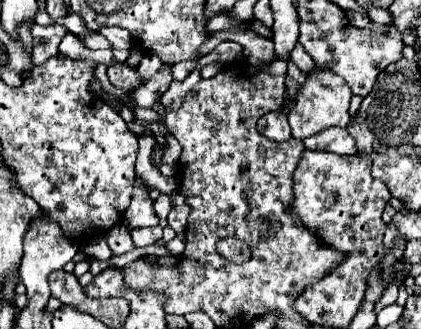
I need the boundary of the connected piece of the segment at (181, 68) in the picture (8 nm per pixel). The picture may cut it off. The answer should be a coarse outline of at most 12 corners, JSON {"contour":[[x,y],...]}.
{"contour":[[195,61],[175,63],[171,69],[173,81],[183,81],[193,69]]}

